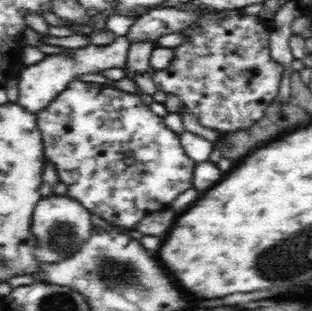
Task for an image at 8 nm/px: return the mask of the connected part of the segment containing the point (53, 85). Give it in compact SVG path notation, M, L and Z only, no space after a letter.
M117 36L113 43L107 46L89 45L83 49L65 49L59 55L46 55L46 57L37 64L24 66L18 71L19 79L19 99L17 104L23 106L23 109L30 110L31 113L37 113L45 109L59 93L67 89L69 83L76 80L77 75L84 73L100 73L101 70L109 68L124 68L128 57L128 50L131 41L125 36Z

